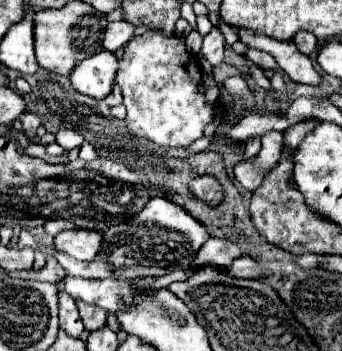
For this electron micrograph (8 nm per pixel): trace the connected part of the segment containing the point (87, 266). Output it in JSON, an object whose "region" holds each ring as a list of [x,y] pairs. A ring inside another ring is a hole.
{"region":[[[56,253],[56,259],[62,263],[62,267],[68,271],[68,275],[89,279],[103,279],[107,272],[108,257],[104,253],[93,262],[76,261],[74,257],[68,257],[64,253]]]}

